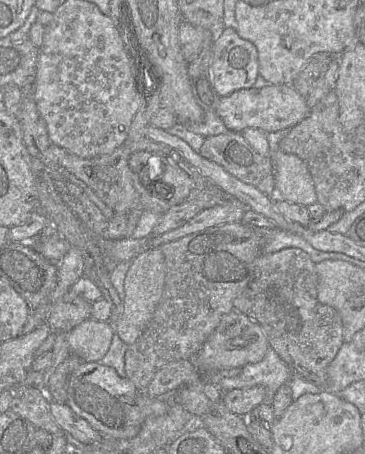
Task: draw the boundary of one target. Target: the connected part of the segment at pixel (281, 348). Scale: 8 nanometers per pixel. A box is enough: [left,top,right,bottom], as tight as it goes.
[233,248,344,387]

